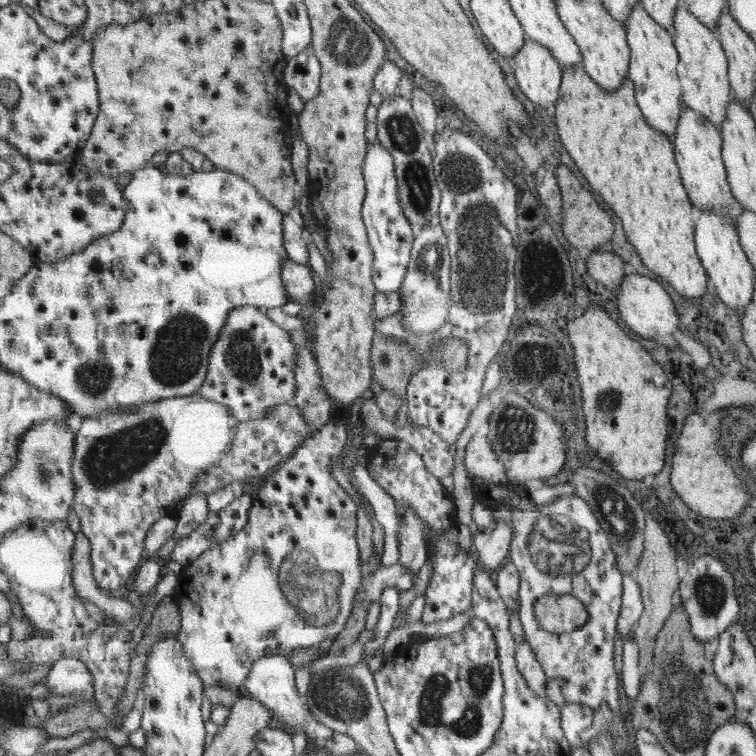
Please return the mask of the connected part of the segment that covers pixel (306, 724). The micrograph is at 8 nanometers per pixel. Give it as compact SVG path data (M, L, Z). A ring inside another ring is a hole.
M270 654L265 659L259 660L249 672L242 692L263 702L273 712L276 724L284 727L285 722L293 722L297 732L304 734L307 739L311 738L311 740L319 740L320 742L329 740L333 737L334 730L315 718L305 698L299 696L296 669L291 666L288 659L289 656L286 655Z

